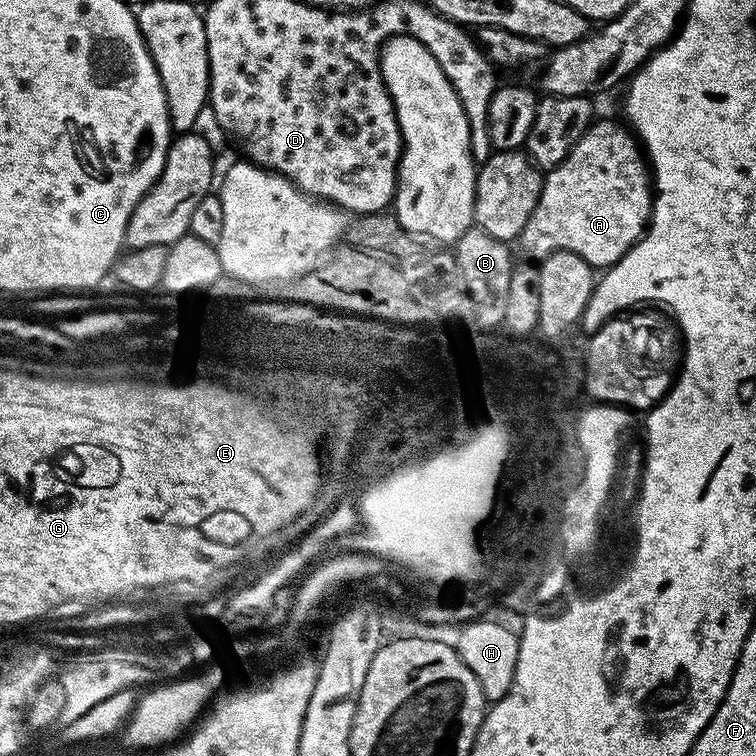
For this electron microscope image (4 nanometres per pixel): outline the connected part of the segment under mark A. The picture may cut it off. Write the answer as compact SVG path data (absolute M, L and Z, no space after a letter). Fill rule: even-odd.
M599 120L589 124L568 157L543 177L538 206L518 237L529 261L545 260L555 252L573 252L593 269L607 270L647 229L654 185L641 145L623 123Z

